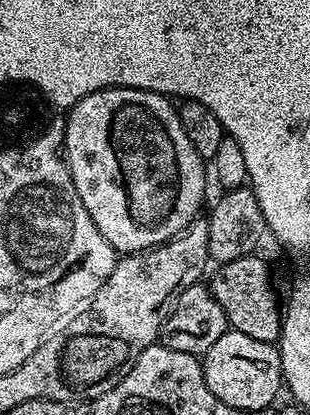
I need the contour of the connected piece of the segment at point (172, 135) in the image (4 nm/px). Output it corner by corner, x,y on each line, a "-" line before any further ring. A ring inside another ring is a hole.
106,87
103,91
89,93
81,101
77,101
75,106
66,112
67,127
63,131
63,147
65,148
65,162
71,171
71,180
77,189
77,197
81,197
81,205
93,217
93,225
109,241
109,245
117,253
134,253
136,251
148,251
151,247
159,247
163,243
169,242
174,235
179,235
193,220
200,218
203,207
203,198
207,195
207,179
209,183
209,171
205,166
205,160
193,149
193,141
185,137
185,129
181,129
179,112
173,106
172,100
166,95
158,95
152,91
142,91
132,87

